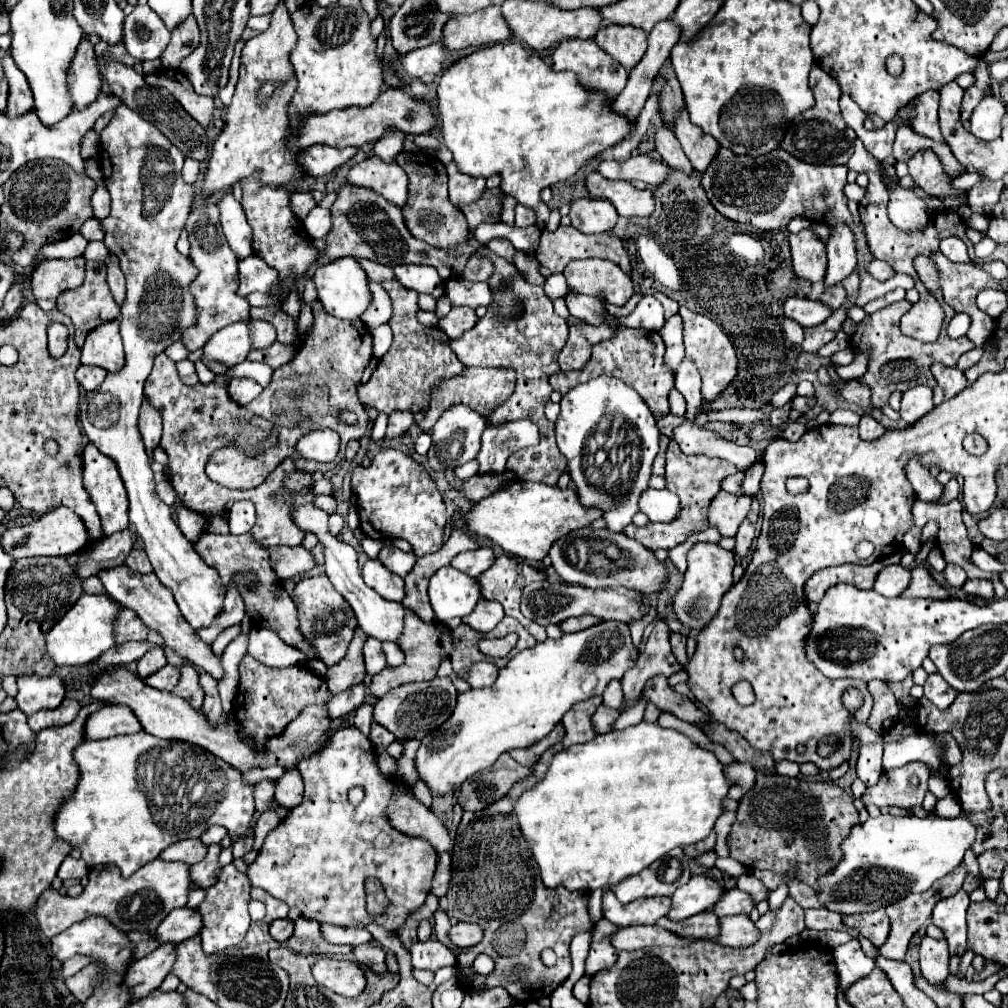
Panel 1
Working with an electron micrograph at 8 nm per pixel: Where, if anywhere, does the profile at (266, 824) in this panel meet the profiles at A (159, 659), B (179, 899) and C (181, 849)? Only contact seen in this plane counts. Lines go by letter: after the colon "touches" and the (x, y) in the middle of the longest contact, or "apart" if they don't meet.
A: apart
B: apart
C: apart

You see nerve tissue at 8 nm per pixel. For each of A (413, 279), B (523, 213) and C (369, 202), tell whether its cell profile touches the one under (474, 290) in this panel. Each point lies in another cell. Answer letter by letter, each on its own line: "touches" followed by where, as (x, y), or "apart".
A: touches (444, 288)
B: apart
C: touches (453, 275)

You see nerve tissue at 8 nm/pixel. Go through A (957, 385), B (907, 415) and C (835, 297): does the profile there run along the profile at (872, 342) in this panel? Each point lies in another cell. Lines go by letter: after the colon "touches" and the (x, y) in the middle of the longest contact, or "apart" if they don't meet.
A: touches (938, 362)
B: touches (916, 385)
C: apart

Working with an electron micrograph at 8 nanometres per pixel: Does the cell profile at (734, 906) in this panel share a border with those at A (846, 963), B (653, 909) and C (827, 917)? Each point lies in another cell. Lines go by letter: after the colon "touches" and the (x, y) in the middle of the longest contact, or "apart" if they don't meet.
A: apart
B: apart
C: apart

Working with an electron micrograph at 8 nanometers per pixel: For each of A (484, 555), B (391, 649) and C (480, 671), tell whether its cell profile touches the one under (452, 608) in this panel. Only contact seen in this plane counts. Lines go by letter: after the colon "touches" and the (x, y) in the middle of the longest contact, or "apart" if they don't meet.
A: touches (463, 572)
B: apart
C: apart

